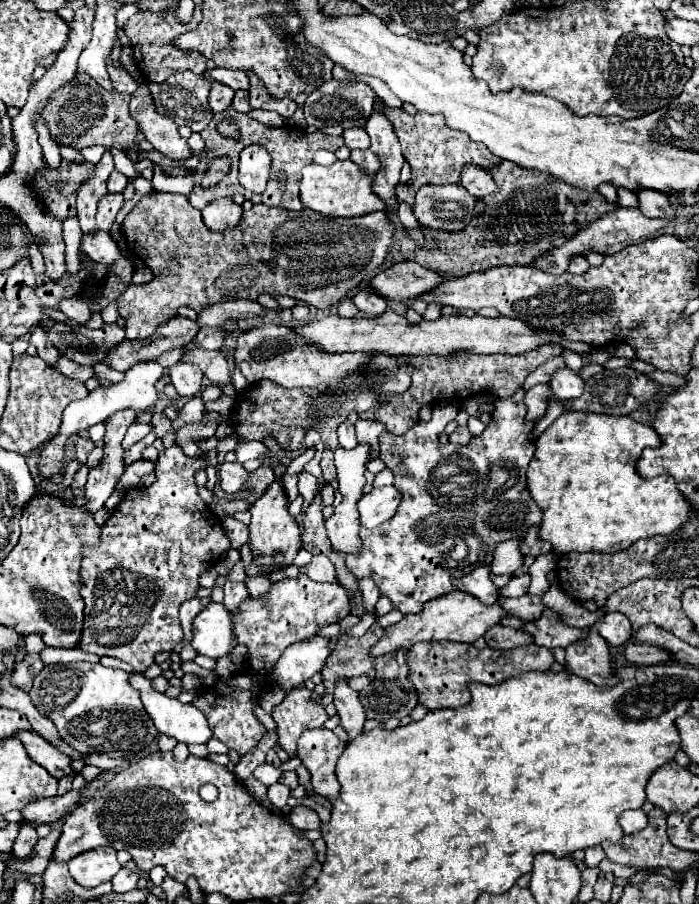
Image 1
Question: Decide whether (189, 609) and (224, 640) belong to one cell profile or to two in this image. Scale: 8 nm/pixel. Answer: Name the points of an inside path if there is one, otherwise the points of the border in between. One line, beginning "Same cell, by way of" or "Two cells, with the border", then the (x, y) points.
Two cells, with the border (190, 644), (192, 639), (193, 621), (195, 620), (195, 617), (201, 611), (203, 611), (203, 609), (205, 609), (207, 605), (209, 605), (210, 602)

